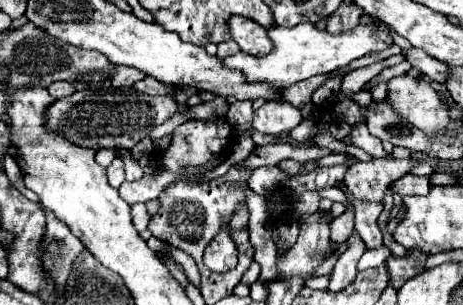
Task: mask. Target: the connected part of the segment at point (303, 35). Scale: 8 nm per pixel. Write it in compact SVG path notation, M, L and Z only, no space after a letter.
M303 21L295 27L282 27L274 25L267 31L272 38L273 51L263 57L254 57L242 51L222 61L225 67L240 70L251 81L267 81L273 85L295 85L303 79L309 79L313 75L325 75L333 73L341 67L347 67L351 61L383 51L393 45L391 33L383 23L359 23L351 31L343 31L337 35L327 33L325 29L317 29L313 23Z

